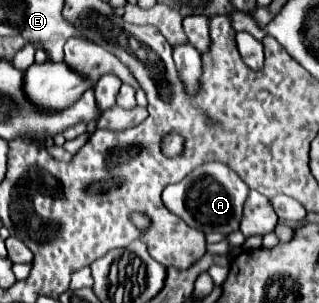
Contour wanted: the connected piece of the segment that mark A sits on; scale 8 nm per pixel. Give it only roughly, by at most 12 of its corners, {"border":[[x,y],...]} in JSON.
{"border":[[213,161],[163,191],[189,227],[239,229],[249,187]]}

